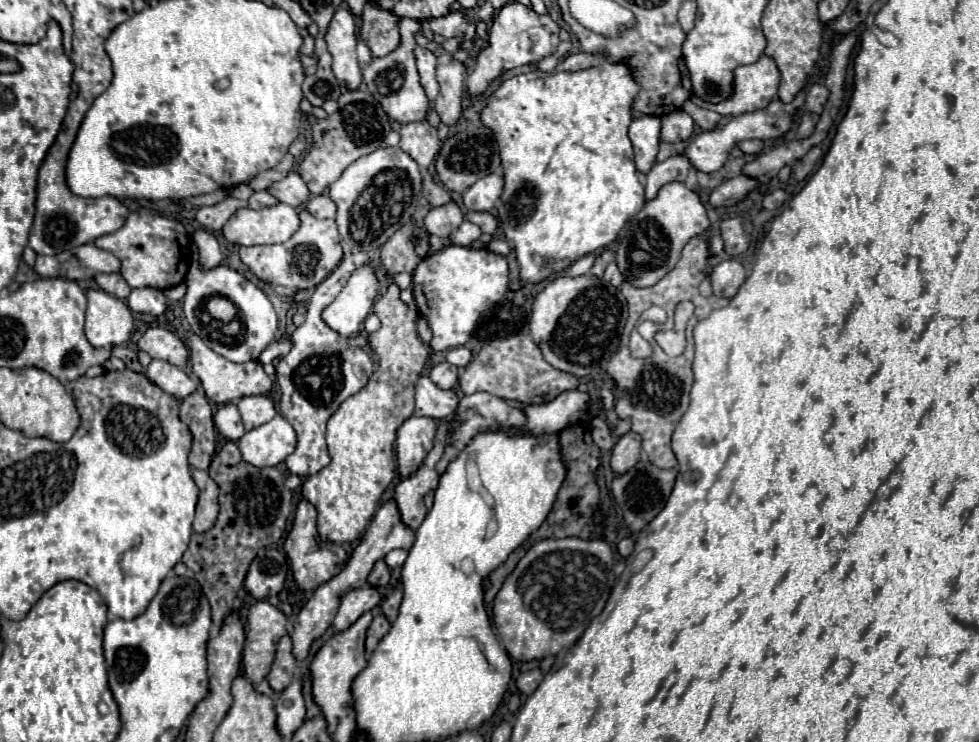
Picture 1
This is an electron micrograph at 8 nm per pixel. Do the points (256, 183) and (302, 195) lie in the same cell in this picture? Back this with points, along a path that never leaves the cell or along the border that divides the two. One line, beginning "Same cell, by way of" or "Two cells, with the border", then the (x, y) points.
Two cells, with the border (268, 190), (268, 187), (270, 187), (272, 183), (275, 183), (276, 181), (281, 181), (293, 169)

